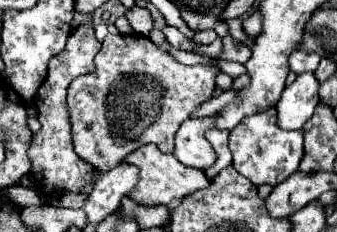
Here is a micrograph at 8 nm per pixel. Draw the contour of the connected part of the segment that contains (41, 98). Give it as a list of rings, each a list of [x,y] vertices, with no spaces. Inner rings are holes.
[[[79,26],[77,30],[73,30],[73,34],[67,40],[67,46],[63,52],[59,52],[57,56],[53,56],[53,60],[49,60],[49,74],[45,78],[45,82],[41,84],[41,88],[37,90],[35,96],[35,106],[37,106],[37,120],[41,122],[41,130],[33,136],[31,148],[29,148],[29,158],[33,162],[33,176],[35,182],[39,186],[39,190],[47,196],[59,194],[59,192],[75,192],[79,194],[83,188],[87,188],[93,182],[95,170],[87,164],[83,164],[83,160],[79,160],[79,156],[75,156],[73,152],[73,140],[71,140],[71,124],[67,122],[67,86],[71,84],[71,80],[75,76],[87,74],[95,70],[93,58],[95,54],[101,50],[101,44],[95,40],[95,32],[93,26]]]

